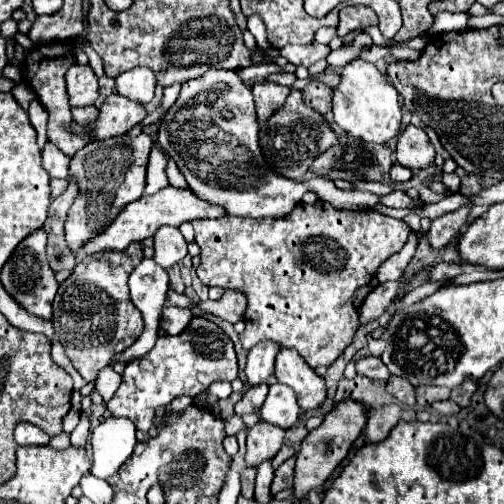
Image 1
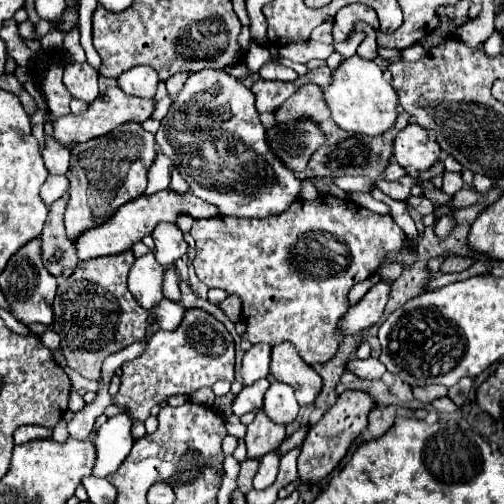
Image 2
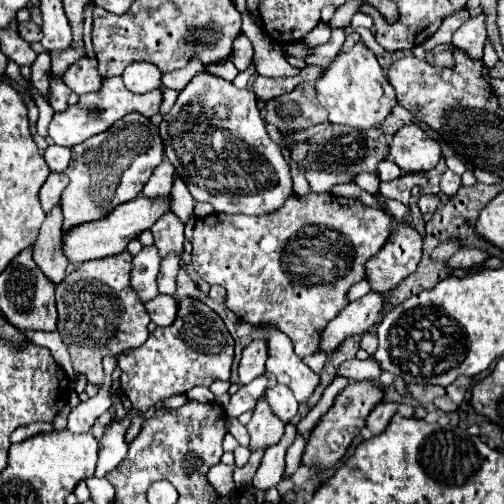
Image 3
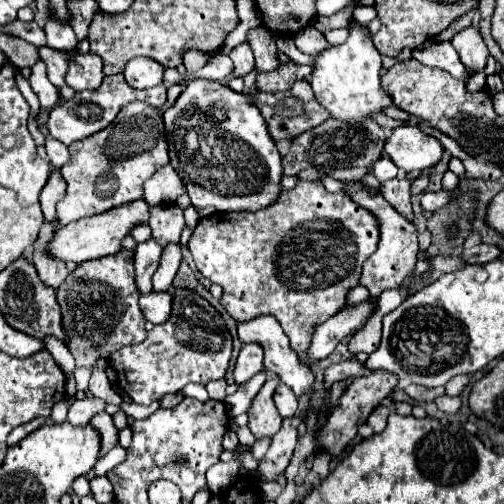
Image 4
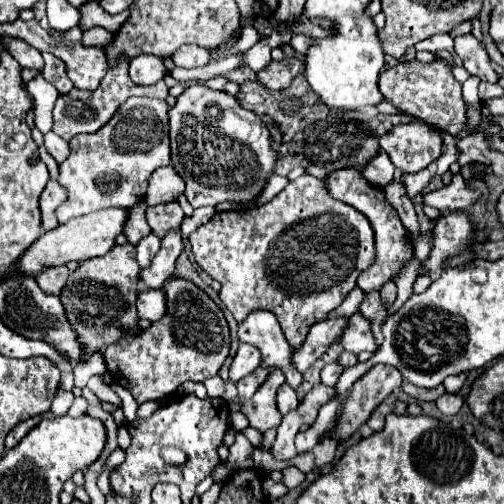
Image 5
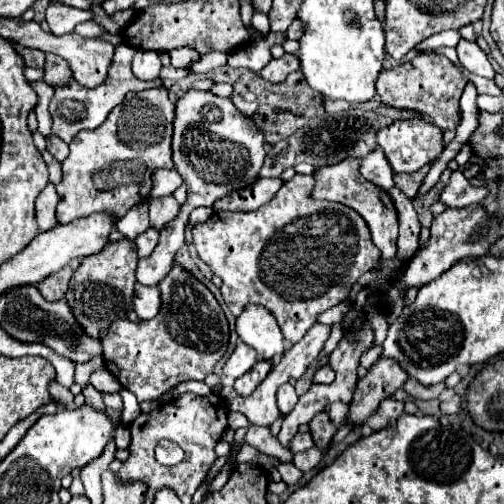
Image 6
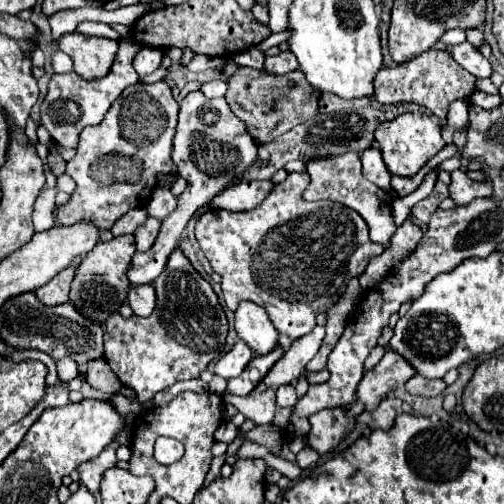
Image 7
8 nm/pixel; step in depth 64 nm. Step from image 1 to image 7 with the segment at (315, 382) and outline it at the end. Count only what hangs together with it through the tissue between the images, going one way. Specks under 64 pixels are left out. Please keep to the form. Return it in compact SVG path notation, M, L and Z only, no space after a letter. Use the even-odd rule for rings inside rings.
M252 302L238 304L234 312L234 328L238 336L256 354L270 352L278 344L278 338L280 338L276 328L272 328L272 322L268 320L268 316L264 316L264 310Z

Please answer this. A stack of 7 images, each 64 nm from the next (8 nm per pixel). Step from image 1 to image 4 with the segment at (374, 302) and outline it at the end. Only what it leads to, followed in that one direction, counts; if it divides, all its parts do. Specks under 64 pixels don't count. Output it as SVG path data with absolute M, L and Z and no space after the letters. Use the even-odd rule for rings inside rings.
M364 302L354 308L342 308L324 324L318 324L302 364L310 366L314 360L322 360L330 356L340 340L344 340L346 336L352 336L356 330L360 330L366 324L370 314L372 314L372 304Z

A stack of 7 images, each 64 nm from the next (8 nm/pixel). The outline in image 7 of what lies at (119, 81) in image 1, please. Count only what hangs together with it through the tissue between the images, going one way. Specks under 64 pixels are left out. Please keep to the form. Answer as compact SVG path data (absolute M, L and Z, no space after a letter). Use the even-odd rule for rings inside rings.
M144 46L134 58L134 68L136 68L138 74L150 74L150 72L160 68L160 60L162 60L162 50L160 48Z

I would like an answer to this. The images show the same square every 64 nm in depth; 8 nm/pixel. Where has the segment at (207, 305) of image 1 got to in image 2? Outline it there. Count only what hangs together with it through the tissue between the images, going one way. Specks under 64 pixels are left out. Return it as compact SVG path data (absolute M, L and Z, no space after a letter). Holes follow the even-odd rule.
M228 296L222 304L218 304L223 312L226 312L226 316L232 320L232 322L238 322L240 320L240 308L242 308L242 302L238 300L238 296Z

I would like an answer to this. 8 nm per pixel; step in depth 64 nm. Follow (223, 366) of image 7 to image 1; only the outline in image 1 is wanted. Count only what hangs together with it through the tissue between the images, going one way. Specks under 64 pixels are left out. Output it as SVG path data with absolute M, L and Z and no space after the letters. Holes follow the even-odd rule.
M260 342L248 352L246 360L246 380L250 386L256 386L260 382L268 382L272 378L272 368L276 360L276 352L280 350L280 344L276 342Z

